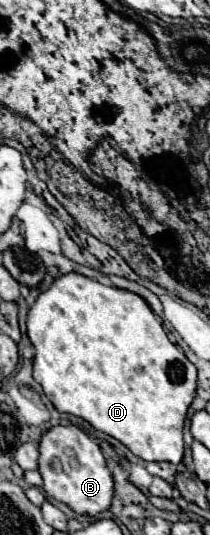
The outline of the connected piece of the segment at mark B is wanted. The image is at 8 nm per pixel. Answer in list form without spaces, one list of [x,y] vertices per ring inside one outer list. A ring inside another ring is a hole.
[[[56,425],[50,427],[40,443],[40,457],[38,457],[38,473],[44,481],[44,491],[60,501],[66,503],[78,515],[98,515],[106,511],[114,499],[114,477],[106,463],[106,457],[100,451],[100,445],[94,443],[82,429],[74,425]]]

